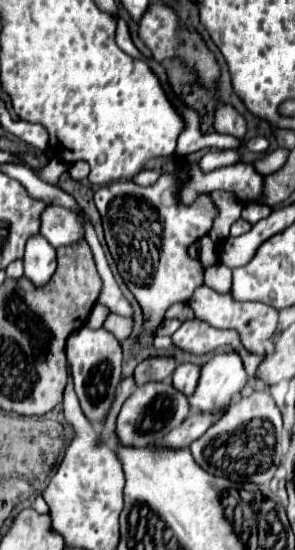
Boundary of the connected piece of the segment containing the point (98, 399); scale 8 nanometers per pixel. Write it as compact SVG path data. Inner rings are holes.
M87 325L73 331L67 337L65 345L67 345L65 347L67 363L71 365L73 387L75 387L79 405L91 423L103 423L103 419L107 417L107 413L115 401L115 389L121 381L121 361L123 361L121 345L115 339L115 335L109 333L107 329L93 331Z

